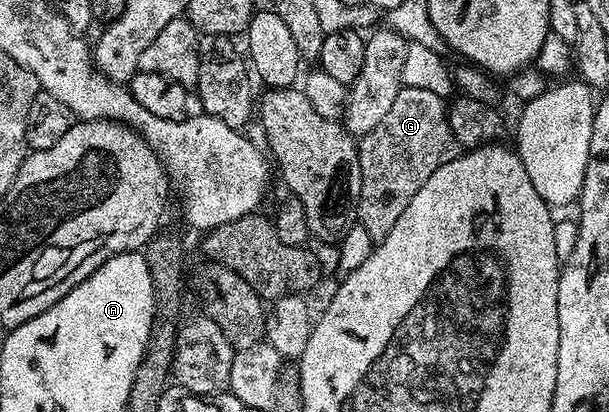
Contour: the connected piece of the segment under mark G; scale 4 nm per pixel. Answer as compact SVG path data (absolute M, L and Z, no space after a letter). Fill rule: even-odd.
M401 88L378 128L363 135L358 142L358 225L366 228L374 240L386 237L398 216L406 212L406 204L414 200L414 192L418 192L418 188L422 188L422 184L426 184L442 164L457 161L461 153L462 147L448 123L445 99L434 92L426 92L426 88Z

